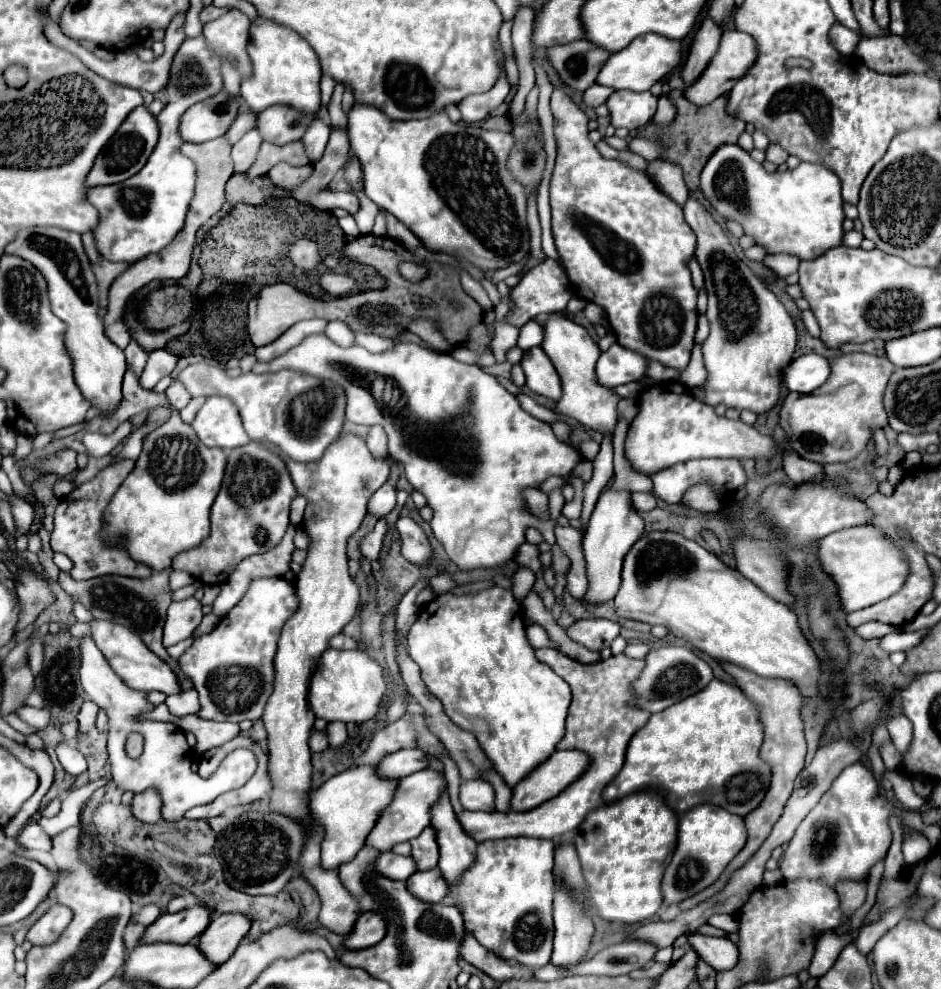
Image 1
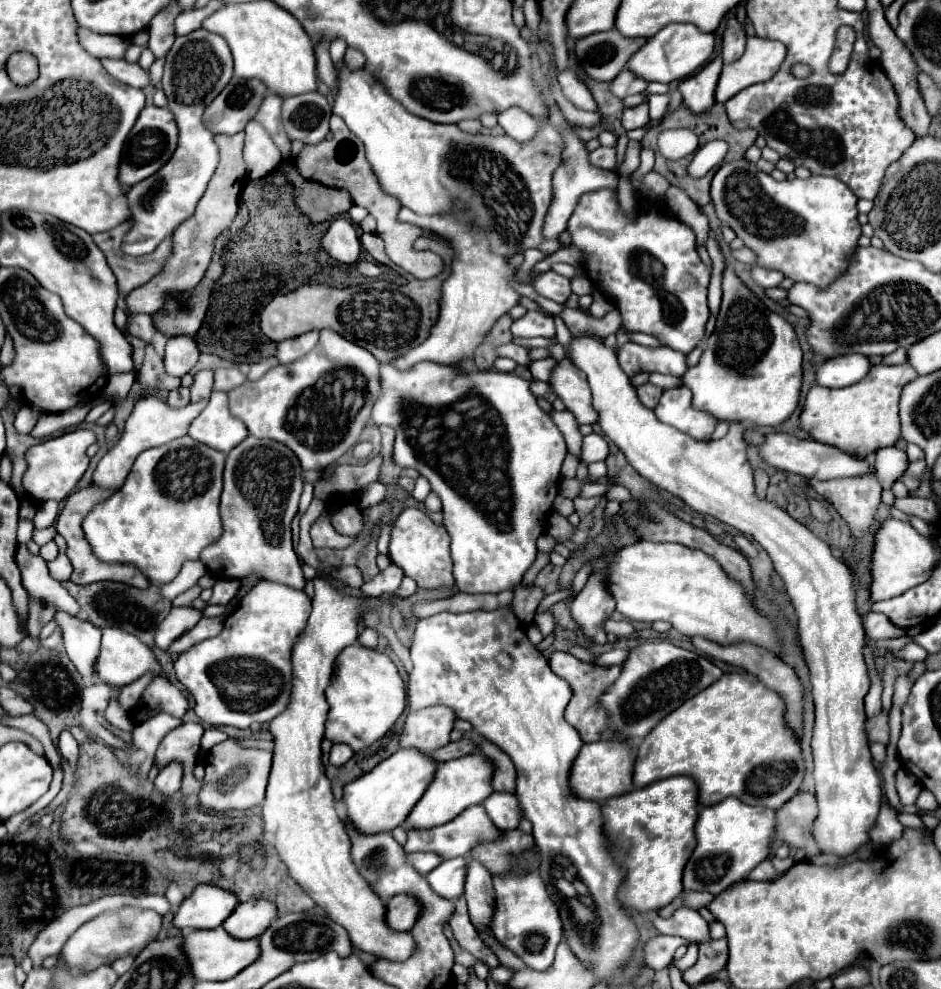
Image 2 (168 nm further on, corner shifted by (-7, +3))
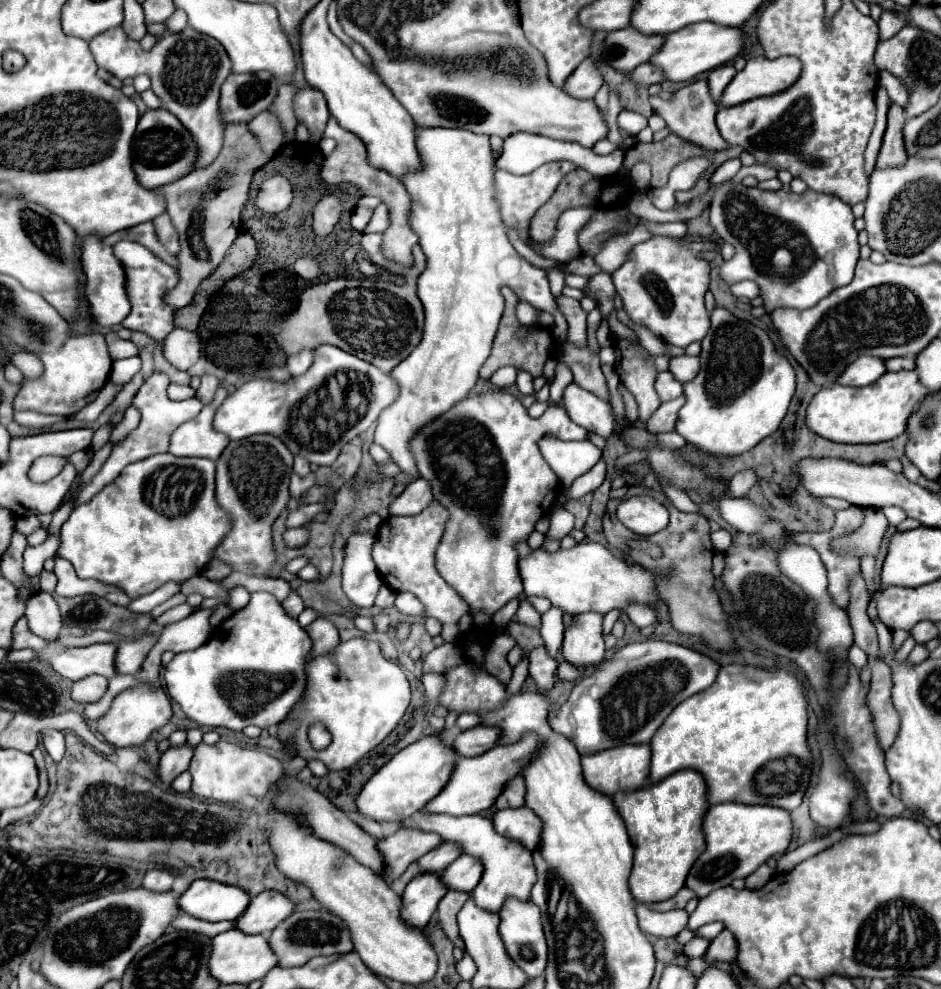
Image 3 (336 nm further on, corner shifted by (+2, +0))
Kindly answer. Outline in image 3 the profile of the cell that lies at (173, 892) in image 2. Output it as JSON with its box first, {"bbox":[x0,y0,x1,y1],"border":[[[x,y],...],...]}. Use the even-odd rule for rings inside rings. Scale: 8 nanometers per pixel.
{"bbox":[142,868,174,892],"border":[[[152,868],[146,872],[142,886],[154,892],[168,892],[172,890],[172,882],[174,882],[174,874],[170,870],[164,868]]]}

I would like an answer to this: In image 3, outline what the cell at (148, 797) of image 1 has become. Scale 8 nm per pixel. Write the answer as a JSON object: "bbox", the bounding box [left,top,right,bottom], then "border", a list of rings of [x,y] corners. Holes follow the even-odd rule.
{"bbox":[158,744,194,784],"border":[[[184,744],[184,748],[168,748],[160,758],[158,774],[162,782],[170,784],[178,774],[182,774],[188,768],[192,756],[194,756],[194,748],[188,744]]]}

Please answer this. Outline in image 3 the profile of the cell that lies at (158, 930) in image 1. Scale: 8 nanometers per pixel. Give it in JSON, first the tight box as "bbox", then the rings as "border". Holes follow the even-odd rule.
{"bbox":[180,880,250,920],"border":[[[196,880],[180,896],[180,908],[200,920],[236,920],[248,908],[250,896],[242,888],[232,888],[214,880]]]}

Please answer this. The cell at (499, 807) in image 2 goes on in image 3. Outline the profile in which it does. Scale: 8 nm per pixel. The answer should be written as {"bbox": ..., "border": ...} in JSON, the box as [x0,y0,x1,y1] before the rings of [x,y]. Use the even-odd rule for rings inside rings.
{"bbox":[492,808,544,852],"border":[[[530,808],[498,810],[492,822],[500,836],[524,844],[524,848],[528,848],[530,852],[540,846],[540,832],[544,824]]]}

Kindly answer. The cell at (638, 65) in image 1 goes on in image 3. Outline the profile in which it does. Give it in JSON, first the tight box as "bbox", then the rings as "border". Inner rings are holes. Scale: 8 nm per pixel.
{"bbox":[650,22,746,82],"border":[[[698,22],[698,24],[690,24],[688,28],[666,34],[664,46],[660,48],[658,54],[650,58],[650,62],[658,64],[666,72],[668,80],[686,82],[696,78],[702,72],[708,72],[708,70],[714,70],[716,66],[732,62],[736,56],[744,52],[744,48],[746,48],[746,42],[744,42],[744,32],[740,28],[718,26],[712,22]]]}

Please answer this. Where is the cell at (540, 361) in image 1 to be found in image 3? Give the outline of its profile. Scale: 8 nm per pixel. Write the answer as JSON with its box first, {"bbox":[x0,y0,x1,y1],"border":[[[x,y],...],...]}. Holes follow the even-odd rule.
{"bbox":[564,384,616,438],"border":[[[570,384],[564,390],[564,404],[568,416],[588,432],[594,432],[602,438],[610,438],[614,434],[616,420],[612,406],[606,400],[582,390],[578,384]]]}

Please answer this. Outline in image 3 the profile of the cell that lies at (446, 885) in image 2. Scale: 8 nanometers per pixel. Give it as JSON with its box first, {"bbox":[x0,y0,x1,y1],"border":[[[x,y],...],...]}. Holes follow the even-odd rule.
{"bbox":[440,856,484,892],"border":[[[460,856],[440,876],[442,876],[442,882],[448,886],[448,890],[472,892],[472,888],[476,888],[476,884],[480,882],[482,872],[484,868],[480,860],[476,860],[474,856]]]}

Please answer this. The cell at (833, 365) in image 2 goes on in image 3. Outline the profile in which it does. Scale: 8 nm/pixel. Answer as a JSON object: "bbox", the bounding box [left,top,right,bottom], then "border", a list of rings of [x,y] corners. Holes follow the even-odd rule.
{"bbox":[838,356,886,386],"border":[[[860,356],[844,370],[844,374],[838,378],[838,384],[842,384],[842,386],[870,386],[884,372],[886,372],[884,360],[880,360],[876,356]]]}

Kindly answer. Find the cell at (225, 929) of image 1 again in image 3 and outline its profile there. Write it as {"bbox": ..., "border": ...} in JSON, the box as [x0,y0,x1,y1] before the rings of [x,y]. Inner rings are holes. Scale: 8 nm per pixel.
{"bbox":[238,892,296,934],"border":[[[262,892],[254,896],[246,912],[238,918],[238,930],[248,934],[266,934],[272,932],[280,922],[292,914],[296,904],[280,896],[280,892]]]}

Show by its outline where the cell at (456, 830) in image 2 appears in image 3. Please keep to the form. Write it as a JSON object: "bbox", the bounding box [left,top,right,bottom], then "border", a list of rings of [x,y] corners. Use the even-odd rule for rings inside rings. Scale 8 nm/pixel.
{"bbox":[378,828,442,884],"border":[[[420,828],[396,830],[392,836],[378,840],[378,848],[380,854],[384,856],[384,868],[386,868],[386,872],[382,872],[380,876],[388,884],[392,884],[398,876],[402,876],[402,872],[410,862],[418,860],[420,856],[424,856],[426,852],[430,852],[440,844],[442,838],[438,834],[424,832]]]}

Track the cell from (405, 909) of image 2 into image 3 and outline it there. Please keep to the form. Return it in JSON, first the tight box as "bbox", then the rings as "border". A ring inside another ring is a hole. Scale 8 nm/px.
{"bbox":[402,874,448,928],"border":[[[418,874],[402,894],[402,918],[416,928],[424,928],[436,912],[440,898],[446,896],[446,892],[448,890],[444,888],[440,874]]]}

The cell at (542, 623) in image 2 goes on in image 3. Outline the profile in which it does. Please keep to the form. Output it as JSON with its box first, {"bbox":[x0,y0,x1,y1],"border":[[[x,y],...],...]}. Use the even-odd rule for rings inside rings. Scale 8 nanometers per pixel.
{"bbox":[530,646,558,692],"border":[[[540,646],[530,652],[530,676],[536,682],[536,688],[540,692],[550,692],[554,688],[554,670],[558,662],[548,656],[546,648]]]}

